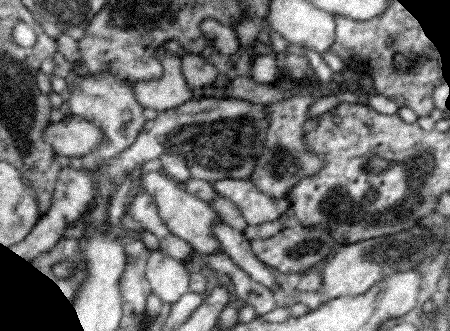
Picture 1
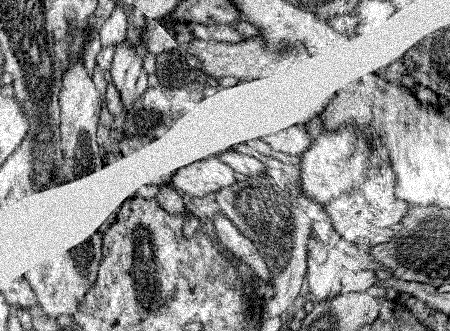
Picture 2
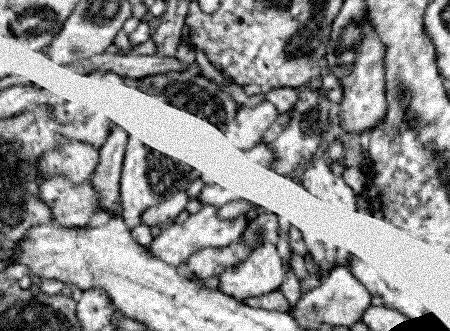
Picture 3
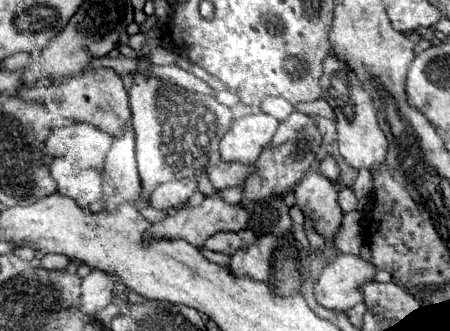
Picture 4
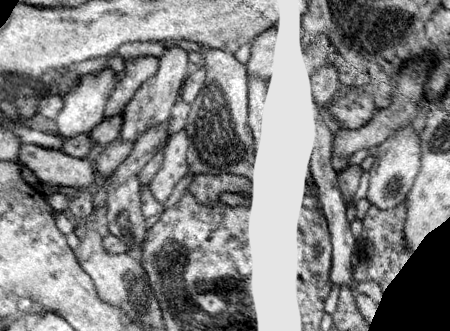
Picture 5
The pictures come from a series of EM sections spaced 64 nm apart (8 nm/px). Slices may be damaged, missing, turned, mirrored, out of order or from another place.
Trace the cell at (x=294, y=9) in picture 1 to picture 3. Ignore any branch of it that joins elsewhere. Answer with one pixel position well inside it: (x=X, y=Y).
(x=100, y=14)

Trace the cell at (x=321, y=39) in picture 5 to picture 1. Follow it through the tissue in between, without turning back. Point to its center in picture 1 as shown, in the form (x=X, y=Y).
(x=170, y=89)

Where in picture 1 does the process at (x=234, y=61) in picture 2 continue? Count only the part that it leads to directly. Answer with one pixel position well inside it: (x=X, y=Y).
(x=190, y=218)

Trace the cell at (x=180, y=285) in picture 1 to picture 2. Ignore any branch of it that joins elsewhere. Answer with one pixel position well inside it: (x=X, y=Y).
(x=205, y=5)

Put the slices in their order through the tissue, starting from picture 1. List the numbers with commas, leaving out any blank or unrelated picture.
1, 5, 3, 4, 2

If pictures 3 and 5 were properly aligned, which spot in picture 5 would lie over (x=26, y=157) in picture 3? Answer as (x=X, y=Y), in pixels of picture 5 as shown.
(x=356, y=50)

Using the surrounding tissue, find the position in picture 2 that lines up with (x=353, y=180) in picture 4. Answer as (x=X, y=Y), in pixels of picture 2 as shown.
(x=96, y=79)

